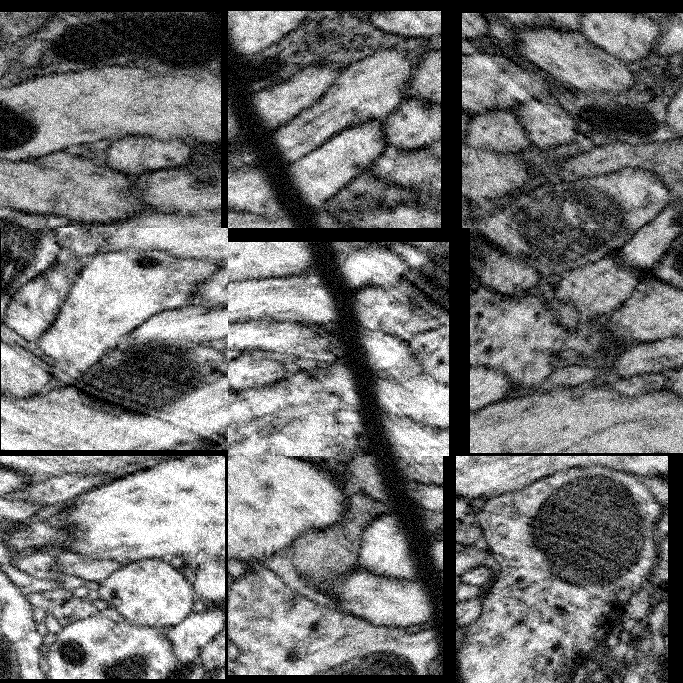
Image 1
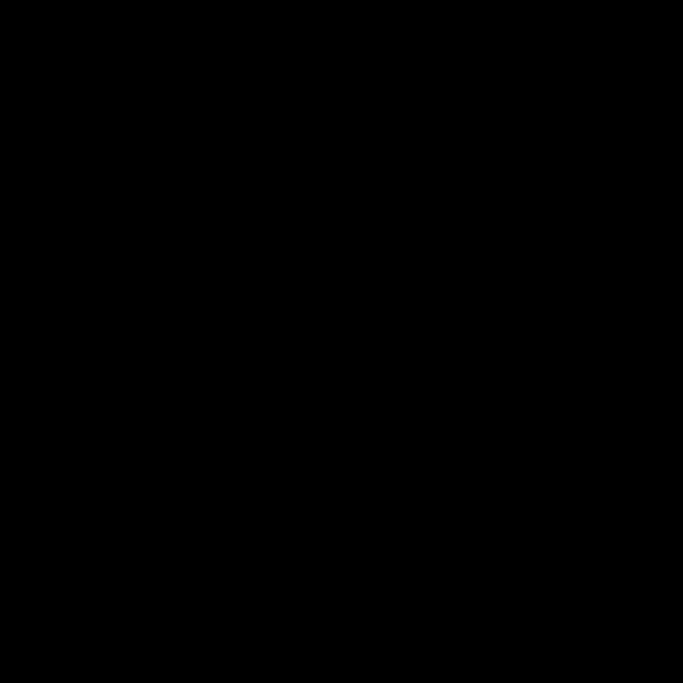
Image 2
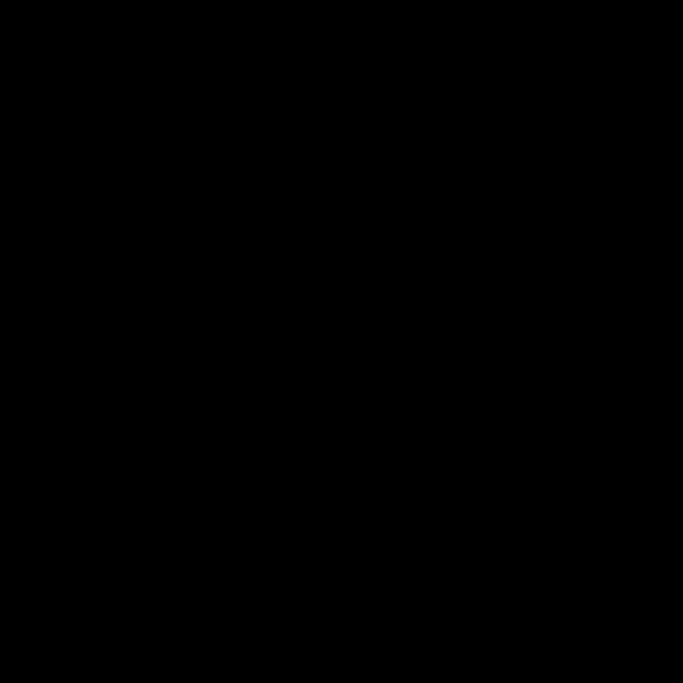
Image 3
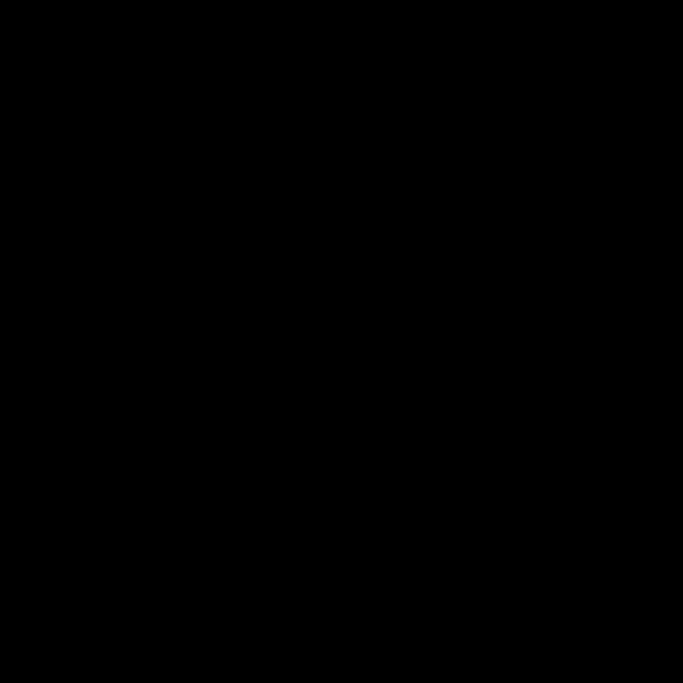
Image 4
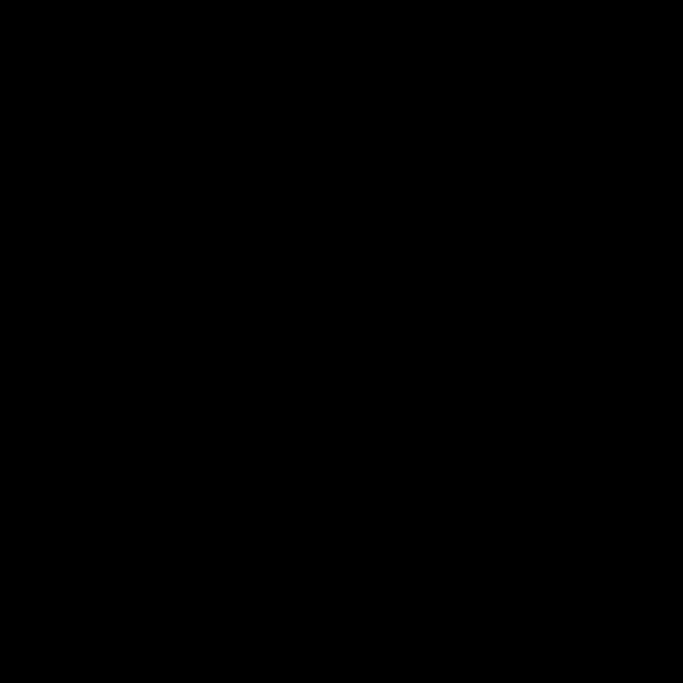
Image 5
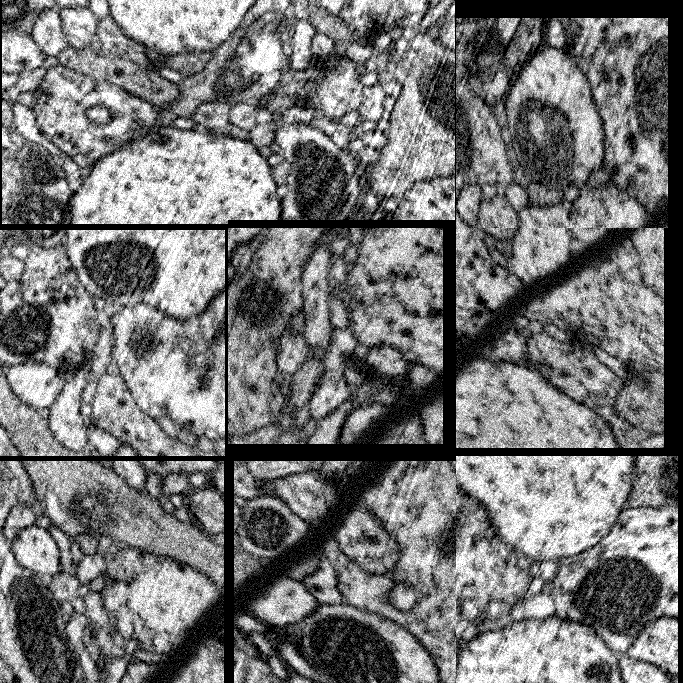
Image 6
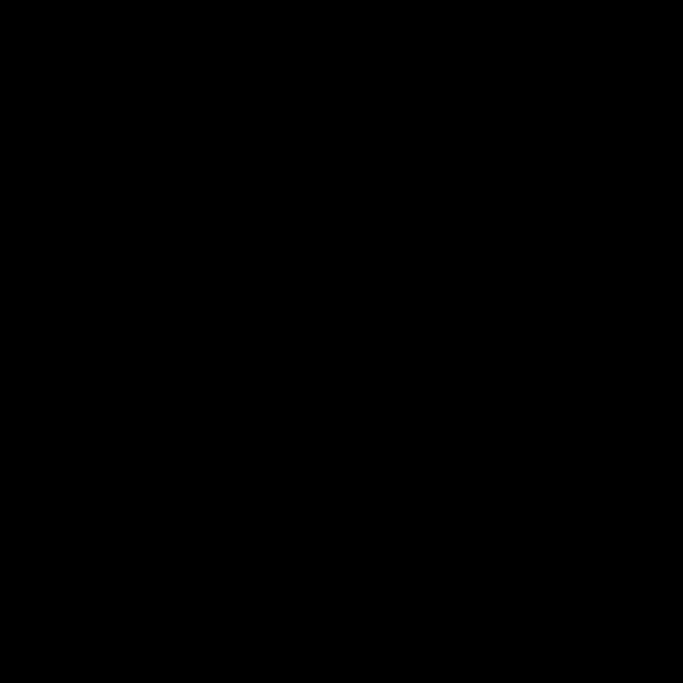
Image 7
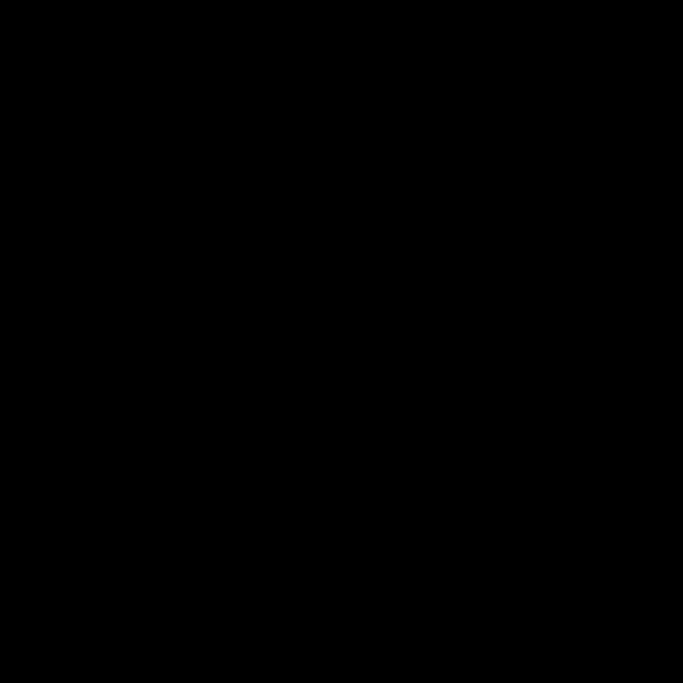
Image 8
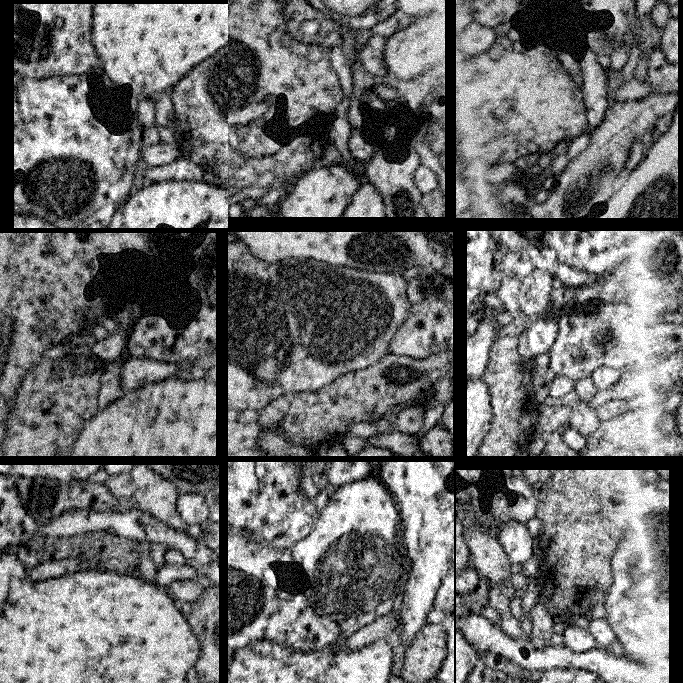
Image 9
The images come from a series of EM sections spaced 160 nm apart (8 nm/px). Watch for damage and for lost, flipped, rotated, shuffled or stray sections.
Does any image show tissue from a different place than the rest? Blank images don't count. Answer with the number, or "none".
1

